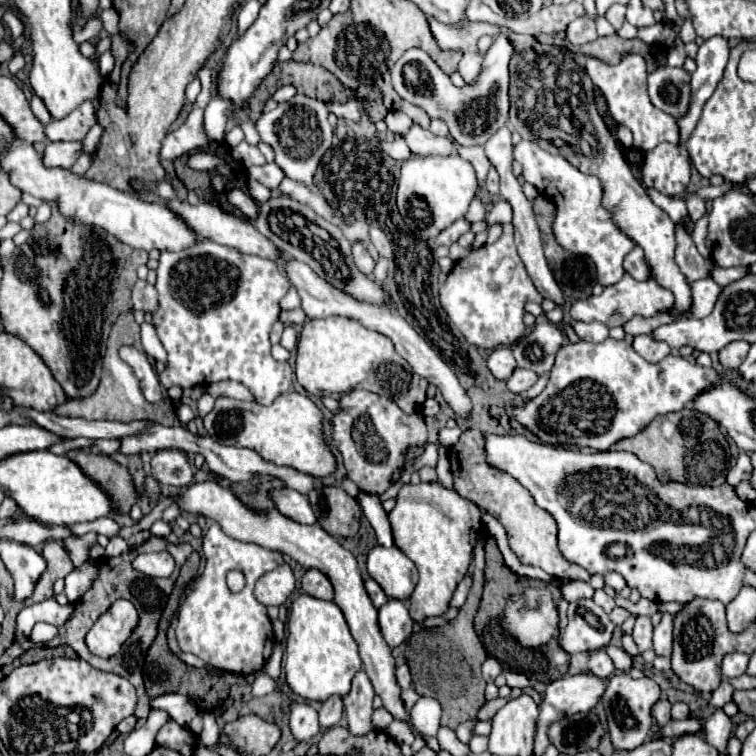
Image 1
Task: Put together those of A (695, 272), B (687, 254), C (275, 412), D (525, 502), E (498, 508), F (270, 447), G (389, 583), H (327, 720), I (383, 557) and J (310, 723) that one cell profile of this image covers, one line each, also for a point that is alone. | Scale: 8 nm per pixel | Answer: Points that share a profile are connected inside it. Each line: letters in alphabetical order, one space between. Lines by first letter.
A B
C F
D E
G I
H
J

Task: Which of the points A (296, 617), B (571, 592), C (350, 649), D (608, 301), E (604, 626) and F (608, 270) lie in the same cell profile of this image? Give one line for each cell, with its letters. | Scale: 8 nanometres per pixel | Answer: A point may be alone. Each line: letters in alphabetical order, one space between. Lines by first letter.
A C
B
D
E
F

